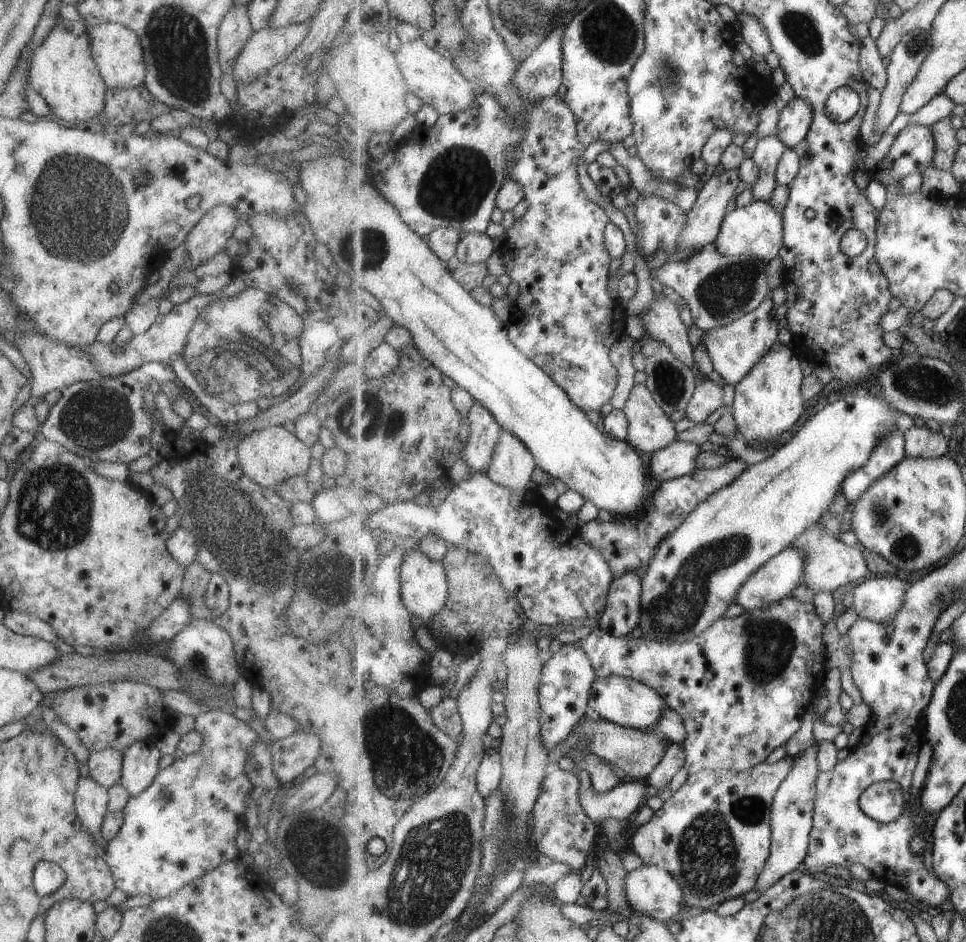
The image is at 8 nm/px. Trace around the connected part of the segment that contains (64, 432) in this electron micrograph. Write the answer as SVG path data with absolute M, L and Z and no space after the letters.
M151 361L116 377L77 381L61 389L61 396L49 407L37 436L60 444L73 454L95 461L129 464L150 449L151 420L142 405L142 392L152 379L172 381L173 370Z

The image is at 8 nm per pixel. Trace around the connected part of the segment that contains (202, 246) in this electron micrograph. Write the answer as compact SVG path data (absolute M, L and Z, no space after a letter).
M218 204L193 225L183 242L191 260L191 269L197 268L207 258L215 256L219 250L226 252L233 228L242 222L237 218L235 211L234 208Z

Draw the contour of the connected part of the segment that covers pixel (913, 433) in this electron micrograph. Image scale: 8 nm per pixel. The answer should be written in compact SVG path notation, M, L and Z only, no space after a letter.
M918 422L905 430L905 434L907 458L937 458L947 454L949 438L940 431L930 430Z

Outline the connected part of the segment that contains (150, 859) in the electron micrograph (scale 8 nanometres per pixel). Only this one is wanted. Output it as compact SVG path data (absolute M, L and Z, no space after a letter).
M217 708L203 710L197 714L194 717L194 730L203 740L199 752L174 759L170 765L158 770L145 790L141 790L137 796L129 797L121 810L122 822L119 832L103 846L105 864L115 880L115 888L125 892L127 897L171 896L191 880L203 876L219 864L237 859L241 854L237 850L235 837L244 827L243 801L252 790L251 783L243 772L243 766L247 758L247 748L257 742L258 735L245 721L240 721Z

